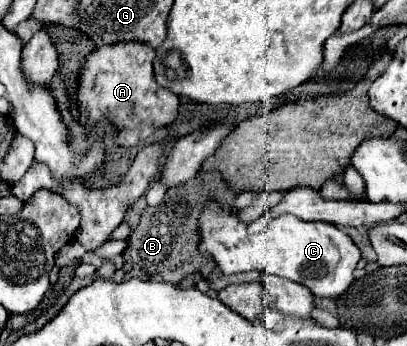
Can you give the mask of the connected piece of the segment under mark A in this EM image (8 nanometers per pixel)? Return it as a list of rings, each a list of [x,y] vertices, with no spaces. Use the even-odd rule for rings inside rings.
[[[119,42],[101,46],[91,56],[79,74],[79,120],[91,126],[101,116],[113,116],[121,128],[117,142],[121,146],[137,146],[141,140],[151,136],[157,128],[171,124],[179,112],[179,98],[157,84],[153,72],[153,58],[157,50],[141,42]]]

